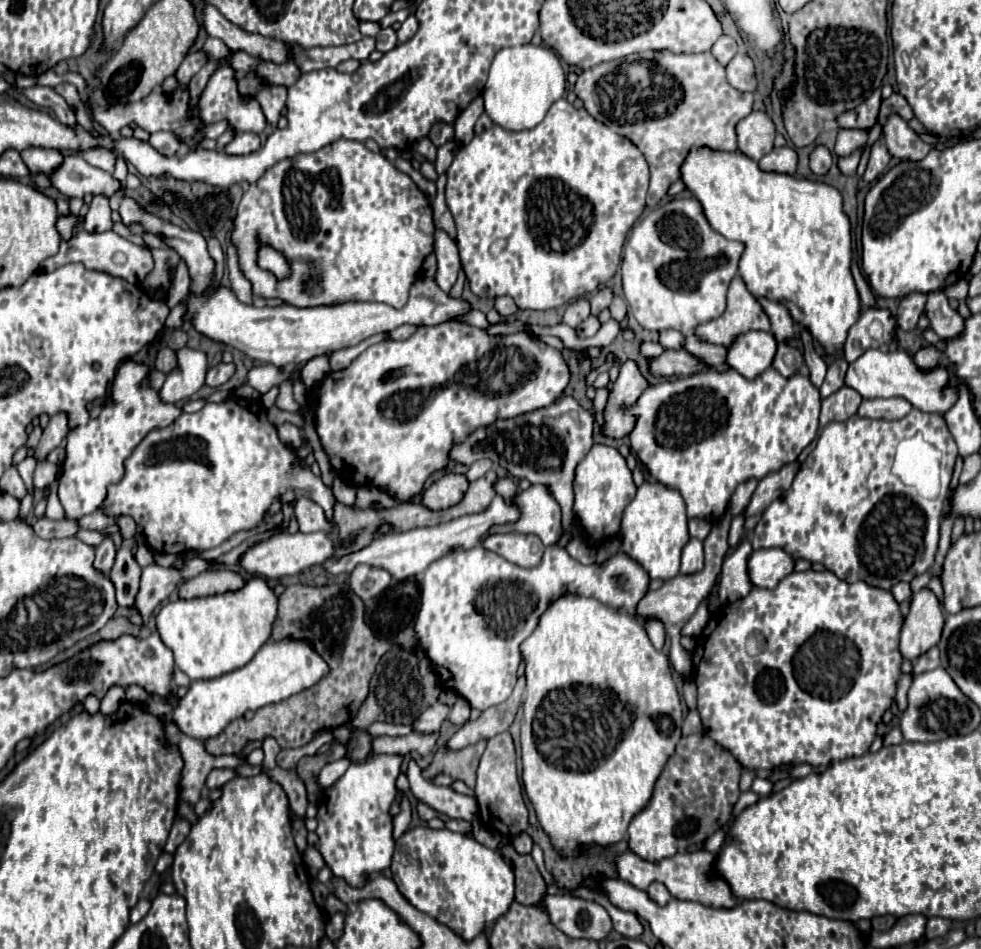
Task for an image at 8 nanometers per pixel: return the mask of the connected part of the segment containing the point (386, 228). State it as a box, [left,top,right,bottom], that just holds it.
[230,140,434,308]

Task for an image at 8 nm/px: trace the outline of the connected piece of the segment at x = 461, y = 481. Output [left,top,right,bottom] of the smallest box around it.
[422,474,468,510]

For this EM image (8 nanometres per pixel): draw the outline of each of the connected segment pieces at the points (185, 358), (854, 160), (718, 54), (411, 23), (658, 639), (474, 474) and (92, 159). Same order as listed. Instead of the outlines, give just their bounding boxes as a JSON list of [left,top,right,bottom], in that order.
[[160,348,206,402],[838,150,862,176],[710,36,738,66],[398,14,418,44],[644,620,666,650],[466,458,492,482],[80,148,114,170]]

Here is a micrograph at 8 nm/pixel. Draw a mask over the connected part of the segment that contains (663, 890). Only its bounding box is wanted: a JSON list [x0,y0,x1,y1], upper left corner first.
[646,882,672,906]

